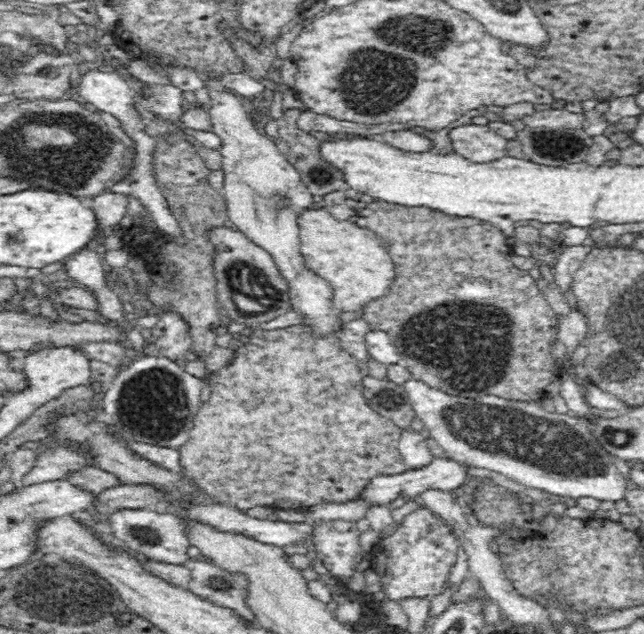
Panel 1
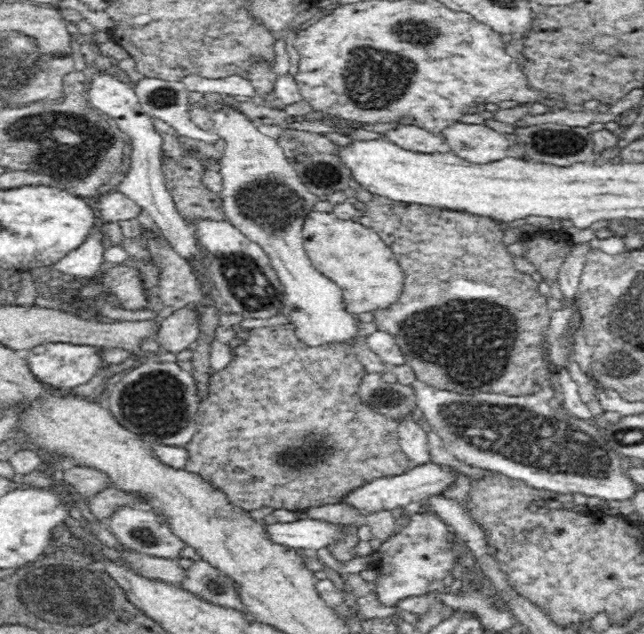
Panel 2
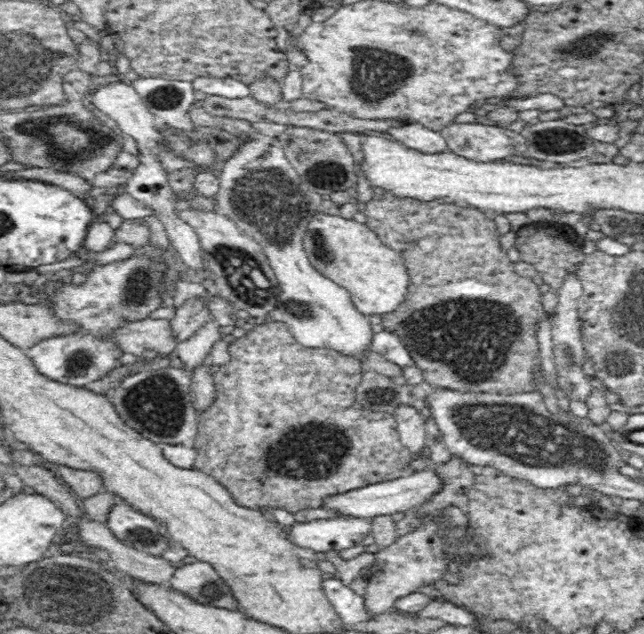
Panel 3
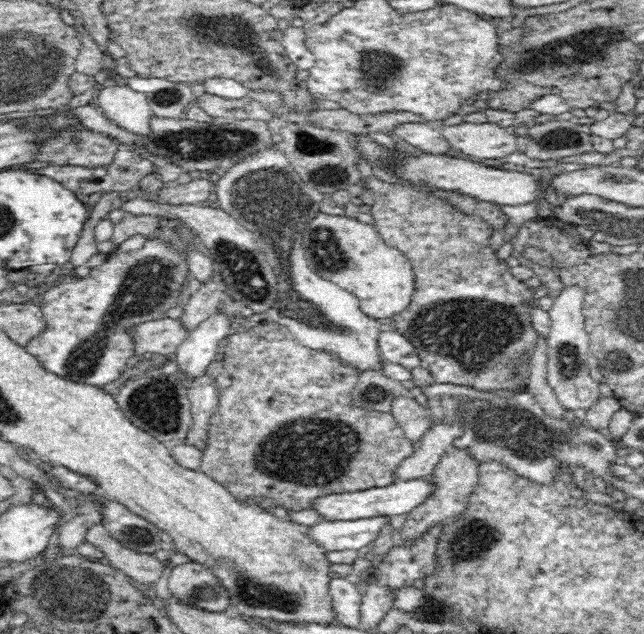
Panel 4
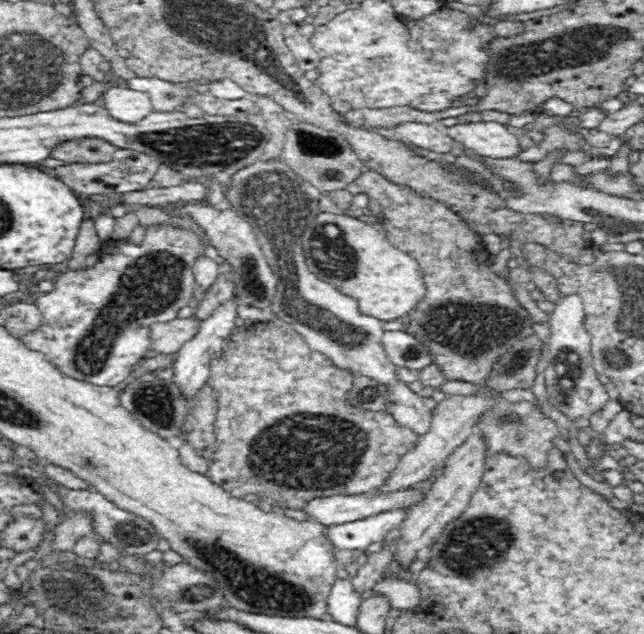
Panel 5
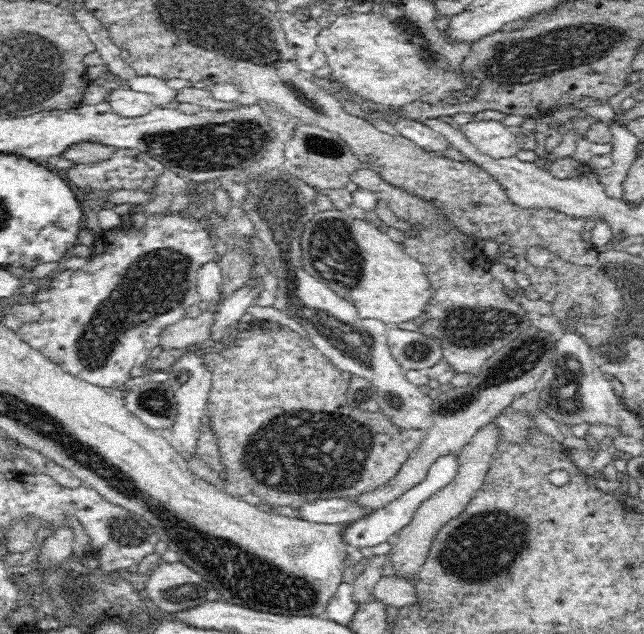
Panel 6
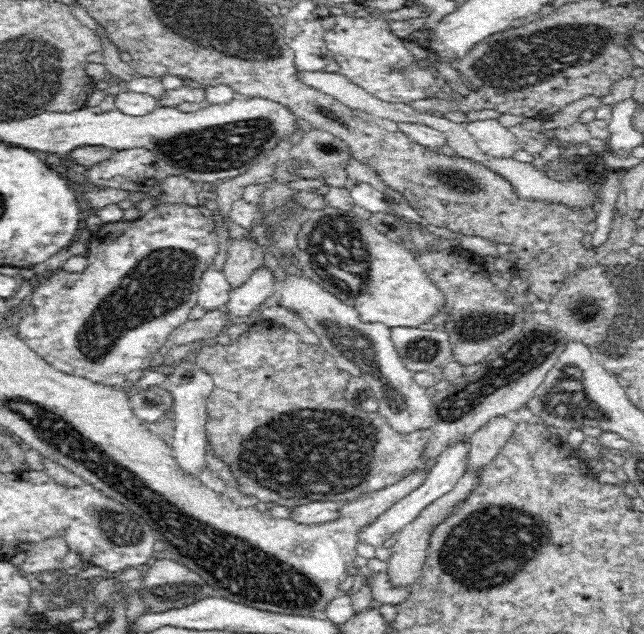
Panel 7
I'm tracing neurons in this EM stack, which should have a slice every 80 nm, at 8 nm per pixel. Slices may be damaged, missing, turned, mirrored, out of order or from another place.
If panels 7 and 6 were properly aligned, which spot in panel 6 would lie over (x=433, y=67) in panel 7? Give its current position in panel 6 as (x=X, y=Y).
(x=433, y=67)

